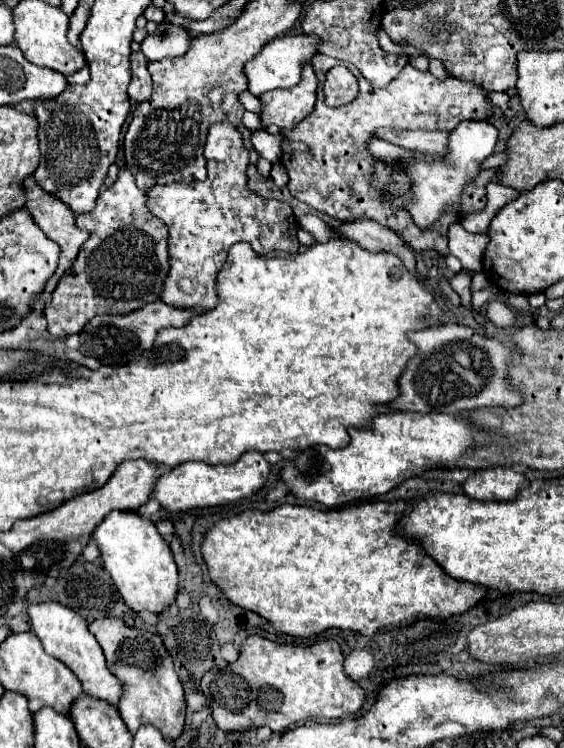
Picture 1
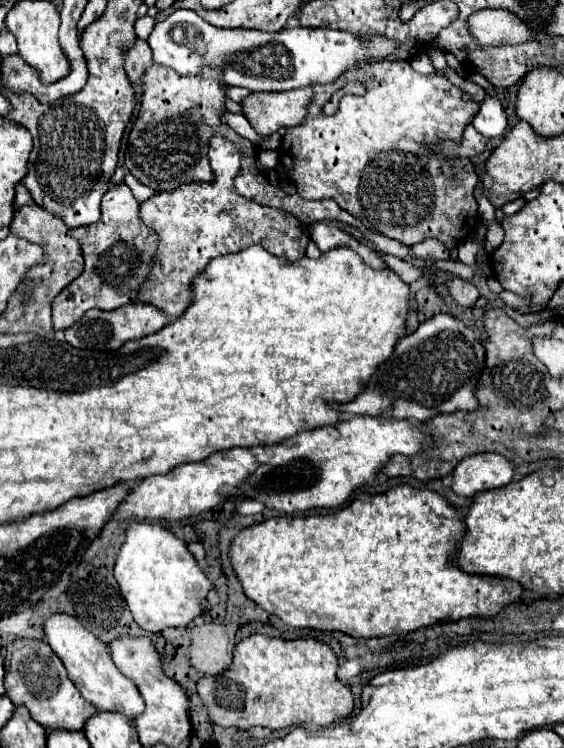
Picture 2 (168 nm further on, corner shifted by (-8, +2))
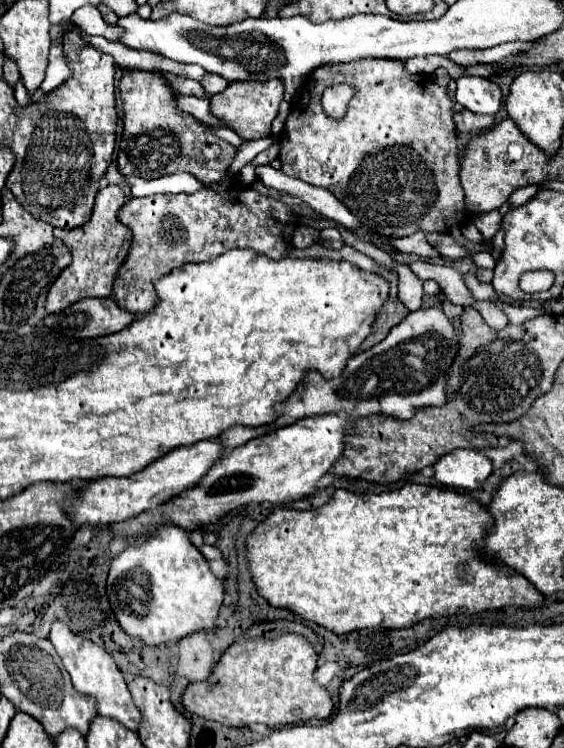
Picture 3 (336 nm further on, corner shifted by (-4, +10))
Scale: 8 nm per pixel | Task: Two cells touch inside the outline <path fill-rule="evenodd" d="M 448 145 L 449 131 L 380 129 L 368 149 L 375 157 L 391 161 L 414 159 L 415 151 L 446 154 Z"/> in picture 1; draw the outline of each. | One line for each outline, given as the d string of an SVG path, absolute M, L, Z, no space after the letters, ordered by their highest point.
M380 129L375 136L408 150L427 154L448 152L449 131Z
M373 137L369 142L368 149L372 152L372 155L379 159L386 159L391 161L414 159L414 150L408 150L406 148L396 146L378 137Z

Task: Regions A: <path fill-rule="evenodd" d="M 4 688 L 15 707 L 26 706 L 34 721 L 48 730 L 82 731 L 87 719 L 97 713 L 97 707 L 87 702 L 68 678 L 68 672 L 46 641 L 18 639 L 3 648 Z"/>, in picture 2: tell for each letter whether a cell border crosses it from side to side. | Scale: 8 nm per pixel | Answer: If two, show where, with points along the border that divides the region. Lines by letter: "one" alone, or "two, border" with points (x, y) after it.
A: one

